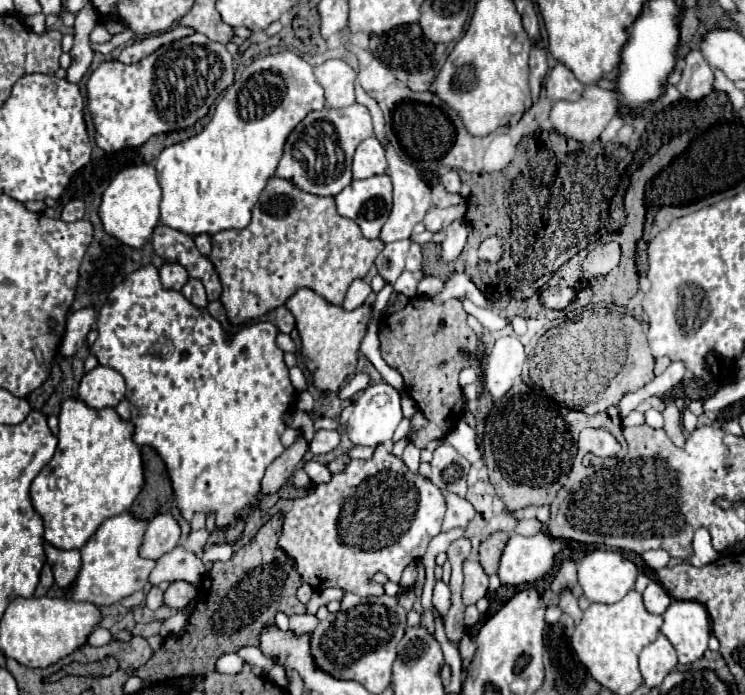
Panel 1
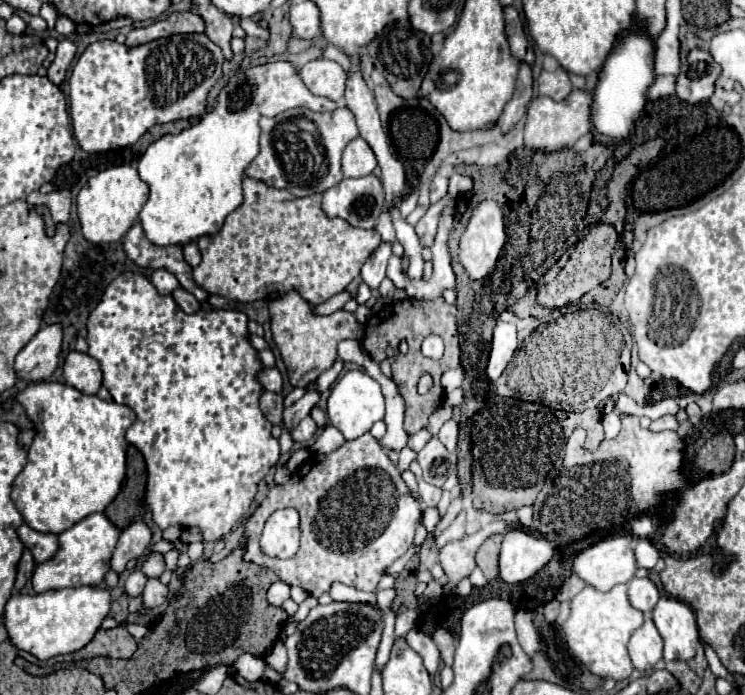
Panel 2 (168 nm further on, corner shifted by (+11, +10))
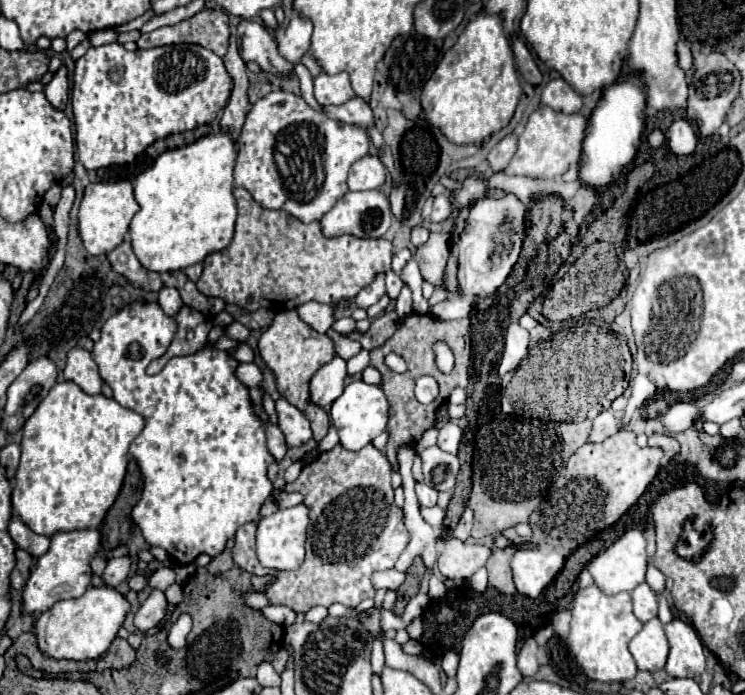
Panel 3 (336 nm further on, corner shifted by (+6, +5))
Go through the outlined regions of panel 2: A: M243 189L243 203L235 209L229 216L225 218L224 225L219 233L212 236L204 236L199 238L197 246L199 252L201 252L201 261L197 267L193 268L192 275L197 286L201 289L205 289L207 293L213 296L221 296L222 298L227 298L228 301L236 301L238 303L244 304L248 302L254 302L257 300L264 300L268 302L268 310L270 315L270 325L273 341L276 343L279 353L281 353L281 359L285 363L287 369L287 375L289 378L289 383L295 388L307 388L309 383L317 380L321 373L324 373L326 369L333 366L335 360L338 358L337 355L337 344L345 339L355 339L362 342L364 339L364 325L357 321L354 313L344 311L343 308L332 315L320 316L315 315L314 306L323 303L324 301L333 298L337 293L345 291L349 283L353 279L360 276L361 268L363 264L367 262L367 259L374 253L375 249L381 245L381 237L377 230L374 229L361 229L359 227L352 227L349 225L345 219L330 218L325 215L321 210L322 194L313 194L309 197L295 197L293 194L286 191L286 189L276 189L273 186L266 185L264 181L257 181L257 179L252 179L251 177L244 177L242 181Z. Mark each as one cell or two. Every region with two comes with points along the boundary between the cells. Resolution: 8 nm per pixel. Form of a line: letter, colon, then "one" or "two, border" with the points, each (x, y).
A: two, border (268, 302), (286, 292), (296, 290), (313, 306)

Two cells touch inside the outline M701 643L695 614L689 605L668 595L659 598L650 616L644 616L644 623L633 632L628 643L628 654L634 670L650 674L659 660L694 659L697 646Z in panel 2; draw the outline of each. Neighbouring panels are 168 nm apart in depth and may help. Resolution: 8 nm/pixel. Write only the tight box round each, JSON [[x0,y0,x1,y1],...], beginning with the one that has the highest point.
[[651,595,701,662],[628,616,664,674]]

